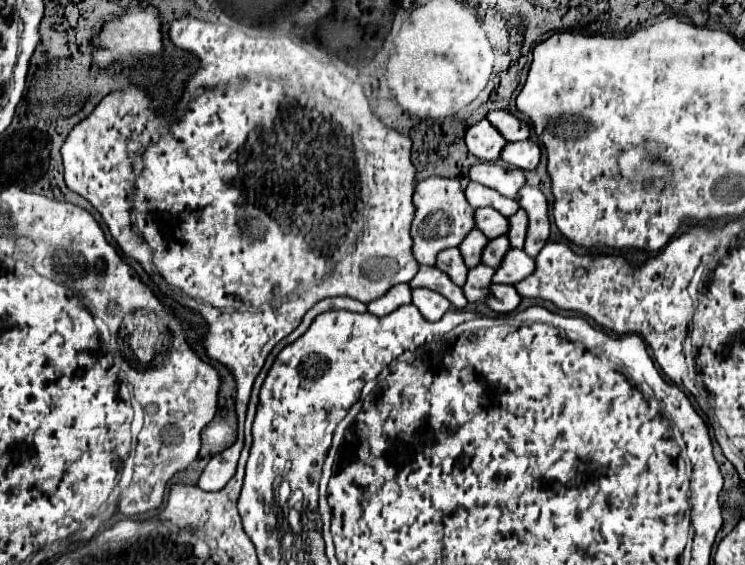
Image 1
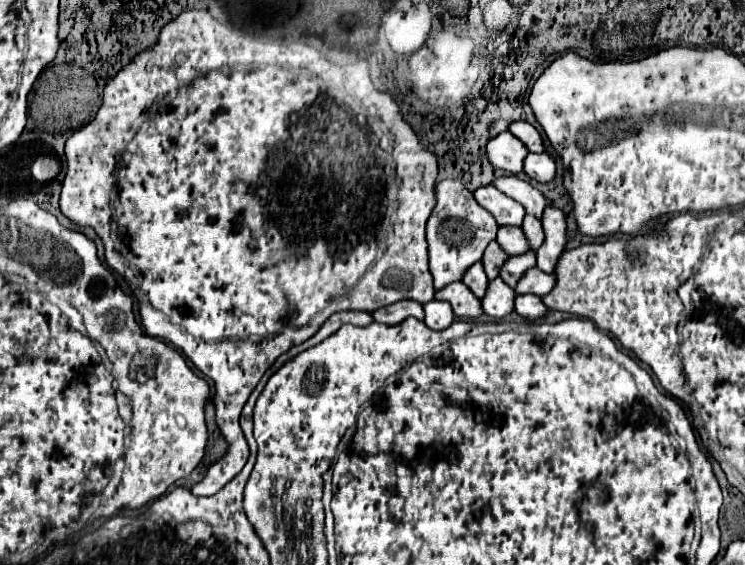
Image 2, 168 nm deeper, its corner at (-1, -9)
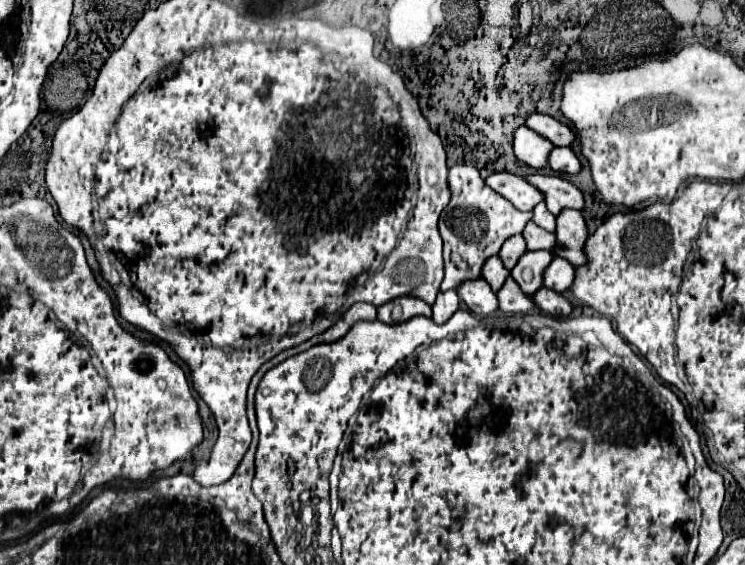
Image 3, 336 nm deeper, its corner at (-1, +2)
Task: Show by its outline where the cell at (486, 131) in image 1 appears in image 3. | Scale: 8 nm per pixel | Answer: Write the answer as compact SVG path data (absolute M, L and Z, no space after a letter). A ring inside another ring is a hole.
M521 126L515 132L513 138L513 150L517 160L525 162L533 168L545 168L547 166L547 154L551 154L551 148L555 148L545 136L535 134L531 128Z

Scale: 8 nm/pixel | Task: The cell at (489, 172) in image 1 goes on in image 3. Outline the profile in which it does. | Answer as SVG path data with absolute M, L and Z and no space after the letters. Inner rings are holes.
M533 174L525 176L529 184L539 188L545 194L545 202L551 214L559 214L563 208L573 208L573 210L585 210L585 198L583 192L573 186L571 182L559 178L559 176L543 176L543 174Z

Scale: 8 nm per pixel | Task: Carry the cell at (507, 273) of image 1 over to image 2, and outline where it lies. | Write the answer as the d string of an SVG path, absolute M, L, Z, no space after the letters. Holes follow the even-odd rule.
M531 267L531 271L527 271L527 275L523 275L523 279L519 279L517 287L515 287L515 295L523 295L523 293L535 293L539 297L543 297L545 293L549 293L555 285L555 275L543 273L537 267Z

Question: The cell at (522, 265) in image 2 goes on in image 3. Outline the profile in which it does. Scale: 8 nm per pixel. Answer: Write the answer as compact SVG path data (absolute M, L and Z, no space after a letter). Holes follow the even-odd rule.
M547 250L527 252L519 260L519 264L511 270L511 276L521 286L521 290L531 296L543 286L543 272L547 264L551 264L551 260L553 260L553 254Z

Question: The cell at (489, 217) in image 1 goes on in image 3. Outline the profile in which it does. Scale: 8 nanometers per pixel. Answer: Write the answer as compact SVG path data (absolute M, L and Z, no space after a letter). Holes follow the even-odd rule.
M529 222L523 230L523 236L527 240L529 250L549 250L555 252L555 234L539 228L535 222Z

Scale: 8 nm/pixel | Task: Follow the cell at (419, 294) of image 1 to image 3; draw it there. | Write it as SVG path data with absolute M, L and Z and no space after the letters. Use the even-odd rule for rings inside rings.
M449 290L449 292L439 292L435 304L433 304L433 320L437 324L445 324L459 308L459 296L457 292Z

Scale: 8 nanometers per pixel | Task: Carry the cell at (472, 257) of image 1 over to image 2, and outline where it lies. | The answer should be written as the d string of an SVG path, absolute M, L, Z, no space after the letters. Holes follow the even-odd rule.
M491 241L491 243L487 245L487 251L483 253L483 259L481 259L489 281L499 275L499 269L501 269L501 265L505 263L505 259L507 259L507 253L505 253L495 241Z

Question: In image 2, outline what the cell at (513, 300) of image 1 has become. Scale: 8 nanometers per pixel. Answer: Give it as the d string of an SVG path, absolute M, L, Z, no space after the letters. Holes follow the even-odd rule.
M517 295L515 297L515 313L525 317L527 321L535 321L547 313L547 307L537 295Z

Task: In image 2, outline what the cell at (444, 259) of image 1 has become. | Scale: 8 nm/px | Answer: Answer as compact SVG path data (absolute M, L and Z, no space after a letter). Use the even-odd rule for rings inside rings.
M475 263L475 265L471 265L467 271L465 271L465 275L463 275L463 279L461 279L473 293L475 293L475 297L483 297L485 295L485 289L487 289L487 277L485 277L485 271L483 271L483 265L481 263Z

